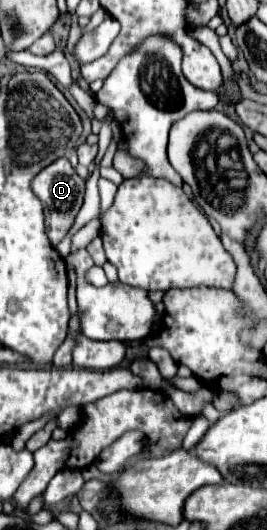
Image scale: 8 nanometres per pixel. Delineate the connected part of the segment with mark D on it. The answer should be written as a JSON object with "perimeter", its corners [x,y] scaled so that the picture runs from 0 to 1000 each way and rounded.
{"perimeter":[[[251,298],[206,302],[199,309],[184,309],[176,317],[161,317],[116,343],[116,355],[131,362],[131,370],[154,377],[161,396],[169,396],[169,434],[176,434],[176,449],[191,457],[191,464],[213,464],[251,438],[266,434],[281,408],[303,396],[311,385],[311,362],[318,362],[318,340],[296,336],[296,328],[281,325],[281,317],[258,309]]]}

